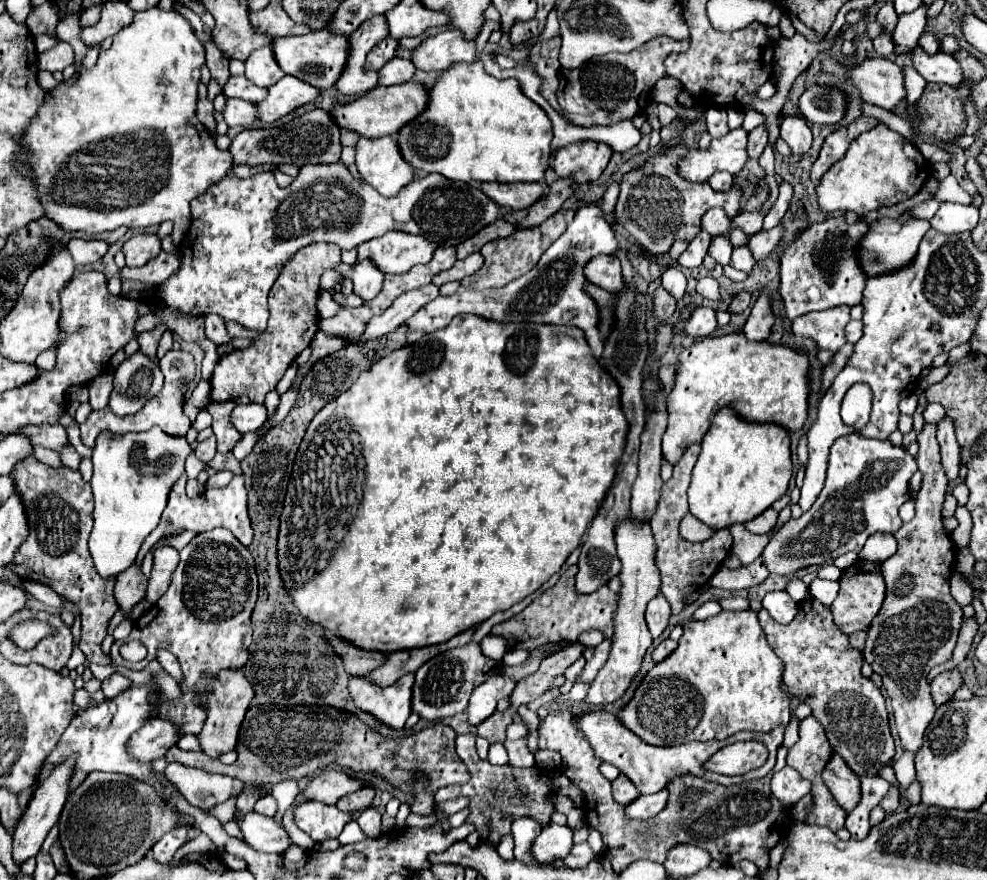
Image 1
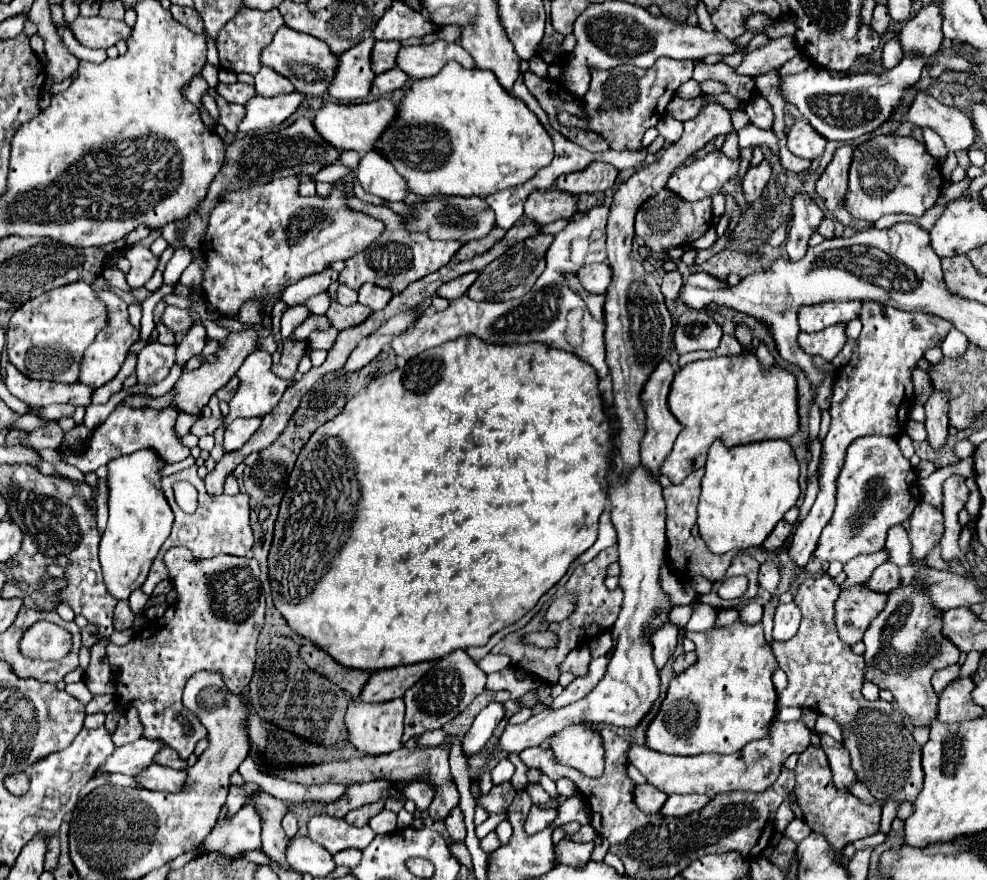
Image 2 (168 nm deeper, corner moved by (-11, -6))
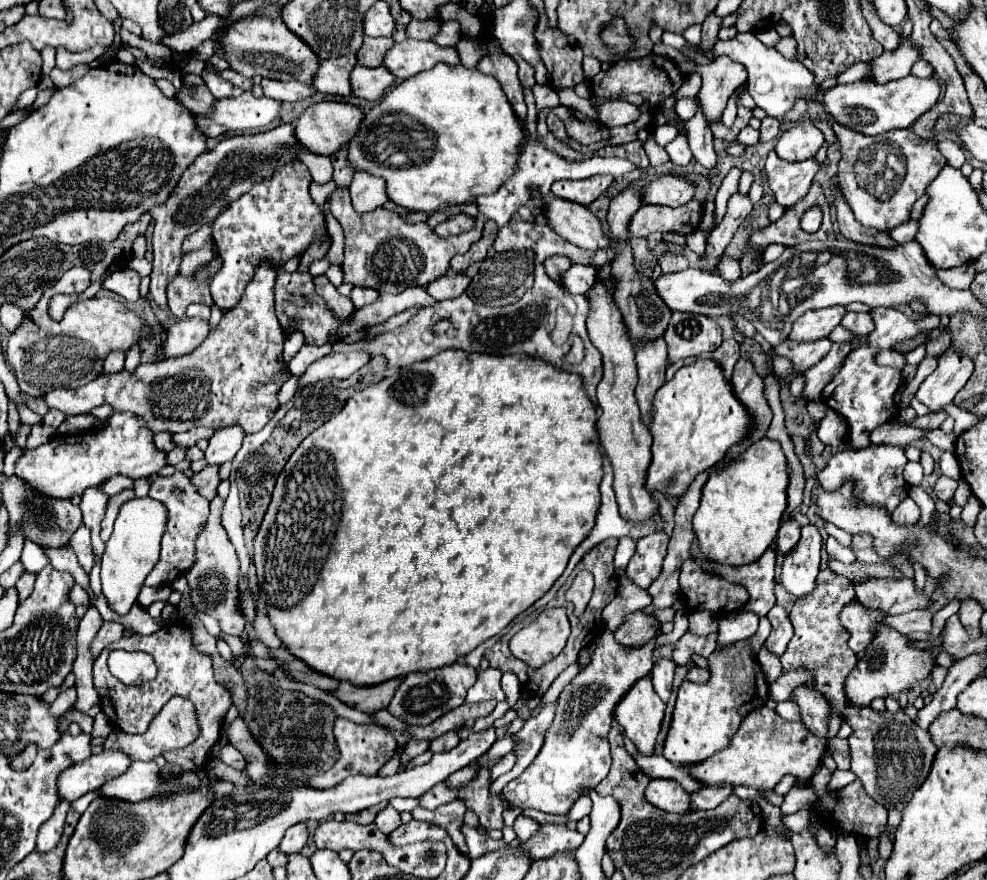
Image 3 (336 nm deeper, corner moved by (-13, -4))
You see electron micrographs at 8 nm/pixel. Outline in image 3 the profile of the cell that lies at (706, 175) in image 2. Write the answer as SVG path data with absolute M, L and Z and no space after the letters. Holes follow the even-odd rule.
M667 174L649 182L643 188L643 198L645 204L663 204L663 206L677 208L691 202L695 190L697 190L695 184L687 176Z

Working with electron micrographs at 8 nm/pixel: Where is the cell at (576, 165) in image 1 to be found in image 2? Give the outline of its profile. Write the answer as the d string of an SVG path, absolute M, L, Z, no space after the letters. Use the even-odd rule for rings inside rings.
M595 162L589 168L573 174L565 174L557 180L557 188L563 192L569 192L573 196L579 194L593 194L593 192L605 192L615 184L617 170L611 164Z

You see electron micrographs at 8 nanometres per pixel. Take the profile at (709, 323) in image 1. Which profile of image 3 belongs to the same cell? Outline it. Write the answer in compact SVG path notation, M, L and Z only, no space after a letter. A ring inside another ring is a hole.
M673 312L663 338L669 346L669 362L677 362L713 352L721 344L721 328L709 316Z

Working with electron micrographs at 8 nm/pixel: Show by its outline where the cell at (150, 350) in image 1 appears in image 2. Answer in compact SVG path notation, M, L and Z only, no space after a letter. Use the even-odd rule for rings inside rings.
M167 306L165 314L163 314L163 322L173 332L187 332L191 328L191 324L193 324L189 312L187 310L181 310L177 306Z

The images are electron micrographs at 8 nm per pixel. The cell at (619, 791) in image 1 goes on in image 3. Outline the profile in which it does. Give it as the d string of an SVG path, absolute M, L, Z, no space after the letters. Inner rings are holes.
M651 780L649 786L645 788L645 798L647 802L665 812L675 812L675 814L689 812L687 792L677 780Z

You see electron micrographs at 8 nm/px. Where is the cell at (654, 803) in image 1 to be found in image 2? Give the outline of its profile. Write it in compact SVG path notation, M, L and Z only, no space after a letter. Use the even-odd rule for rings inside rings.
M671 794L665 806L661 808L663 816L685 816L689 812L697 812L709 804L711 796L707 794Z

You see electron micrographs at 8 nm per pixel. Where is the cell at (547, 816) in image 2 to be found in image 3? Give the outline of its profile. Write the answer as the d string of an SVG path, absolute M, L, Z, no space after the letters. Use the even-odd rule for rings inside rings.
M519 814L517 820L515 820L515 824L513 824L513 830L521 838L521 842L527 842L531 836L535 836L539 832L539 828L541 828L539 822L535 822L533 818L523 816L523 814Z

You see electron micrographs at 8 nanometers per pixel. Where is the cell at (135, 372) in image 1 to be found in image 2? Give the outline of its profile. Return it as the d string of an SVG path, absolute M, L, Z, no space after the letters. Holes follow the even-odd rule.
M149 342L139 354L137 354L137 378L139 384L157 384L161 382L171 366L175 364L175 352L177 344L165 346L161 342Z

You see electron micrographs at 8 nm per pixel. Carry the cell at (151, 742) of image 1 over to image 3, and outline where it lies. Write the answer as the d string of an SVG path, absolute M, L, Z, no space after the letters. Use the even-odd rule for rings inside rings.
M103 750L99 754L93 754L87 762L79 762L61 774L61 800L77 800L85 792L97 790L101 784L123 774L129 766L131 758L121 750Z

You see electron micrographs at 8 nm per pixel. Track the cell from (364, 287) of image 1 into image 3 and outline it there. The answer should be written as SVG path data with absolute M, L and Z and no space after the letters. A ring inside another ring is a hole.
M359 286L359 288L353 288L353 292L351 292L351 300L353 300L353 304L357 308L373 304L377 298L379 298L379 290L375 290L375 288L363 288L363 286Z

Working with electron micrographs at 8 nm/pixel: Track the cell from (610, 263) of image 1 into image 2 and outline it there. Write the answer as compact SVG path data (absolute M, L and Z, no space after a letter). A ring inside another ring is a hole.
M589 264L577 270L577 278L581 286L591 294L605 294L607 286L611 284L611 270L609 264Z

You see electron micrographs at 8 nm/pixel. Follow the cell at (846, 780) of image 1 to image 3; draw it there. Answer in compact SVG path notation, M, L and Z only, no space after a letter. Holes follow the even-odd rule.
M807 686L795 688L791 698L799 704L801 718L807 730L811 730L811 734L815 734L817 738L825 738L829 732L829 718L831 718L829 702L819 692Z

